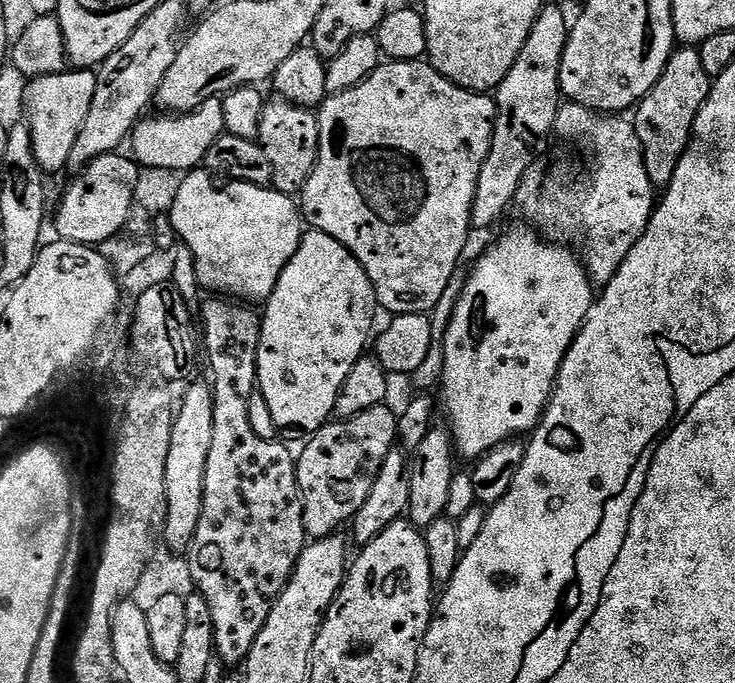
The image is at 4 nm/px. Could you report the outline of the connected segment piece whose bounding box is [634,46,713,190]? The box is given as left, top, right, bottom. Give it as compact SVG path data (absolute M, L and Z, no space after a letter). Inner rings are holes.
M680 46L673 51L672 56L666 62L658 82L644 95L634 112L636 133L642 142L642 154L646 162L646 174L650 174L650 182L653 189L667 189L669 182L674 178L674 170L678 170L678 162L684 157L688 149L688 139L692 137L692 127L706 102L706 98L712 89L713 77L706 74L702 67L700 49L696 46Z

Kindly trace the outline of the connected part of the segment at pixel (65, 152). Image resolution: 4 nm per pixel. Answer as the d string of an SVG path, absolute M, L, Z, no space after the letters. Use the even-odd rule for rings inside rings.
M65 70L49 76L37 76L27 85L24 99L24 112L28 129L32 131L34 158L46 174L65 171L68 168L70 150L86 114L90 114L90 102L94 102L97 73L92 70Z

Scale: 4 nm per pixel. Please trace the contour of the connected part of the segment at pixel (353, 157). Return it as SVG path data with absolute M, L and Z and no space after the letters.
M394 60L381 63L379 68L370 74L358 86L346 90L337 96L328 96L318 109L320 121L320 149L314 170L306 181L298 196L298 204L302 209L303 219L307 227L330 234L366 270L370 282L376 291L376 303L388 314L405 316L406 314L431 313L437 302L446 294L446 286L457 275L456 267L460 264L460 255L468 244L468 232L473 231L472 207L474 194L478 190L478 174L482 174L482 166L488 160L492 149L492 131L496 125L496 101L491 95L482 92L471 92L460 88L454 82L447 80L437 68L419 60Z

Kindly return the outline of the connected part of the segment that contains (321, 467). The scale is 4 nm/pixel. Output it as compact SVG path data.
M387 403L374 406L365 412L350 417L348 420L336 420L324 425L316 431L315 436L296 456L296 477L300 487L300 497L304 503L304 530L312 540L321 540L323 536L335 536L340 527L347 525L362 510L362 502L370 498L370 490L374 490L374 478L378 478L378 470L382 470L382 462L386 462L386 454L394 450L398 440L398 416L388 409Z

